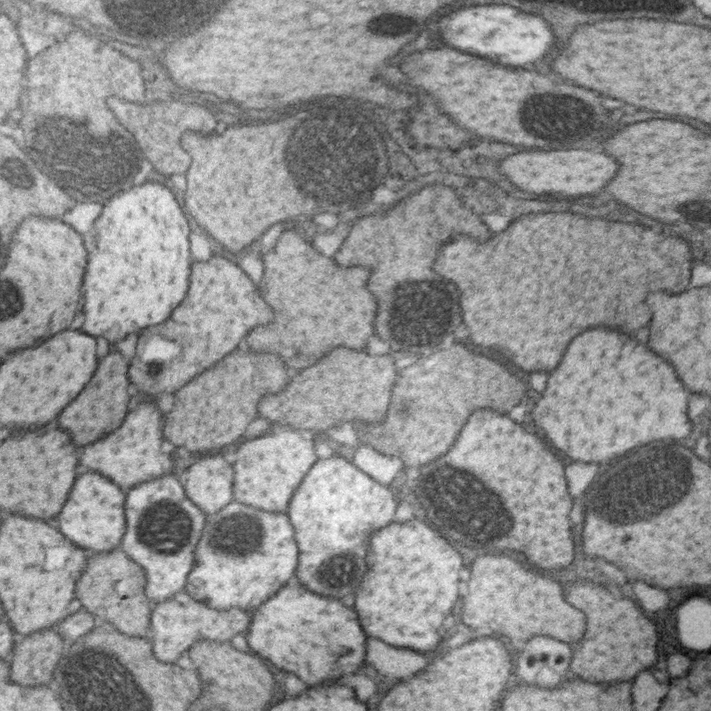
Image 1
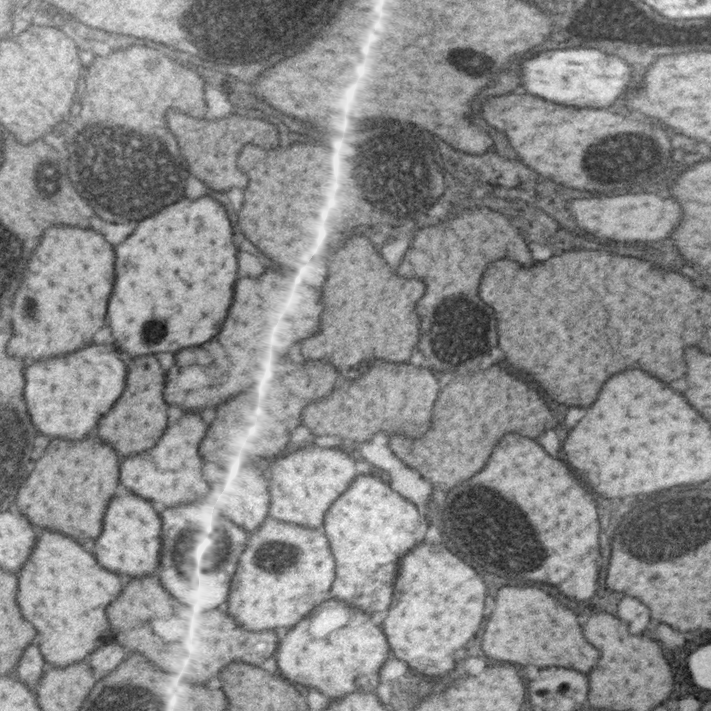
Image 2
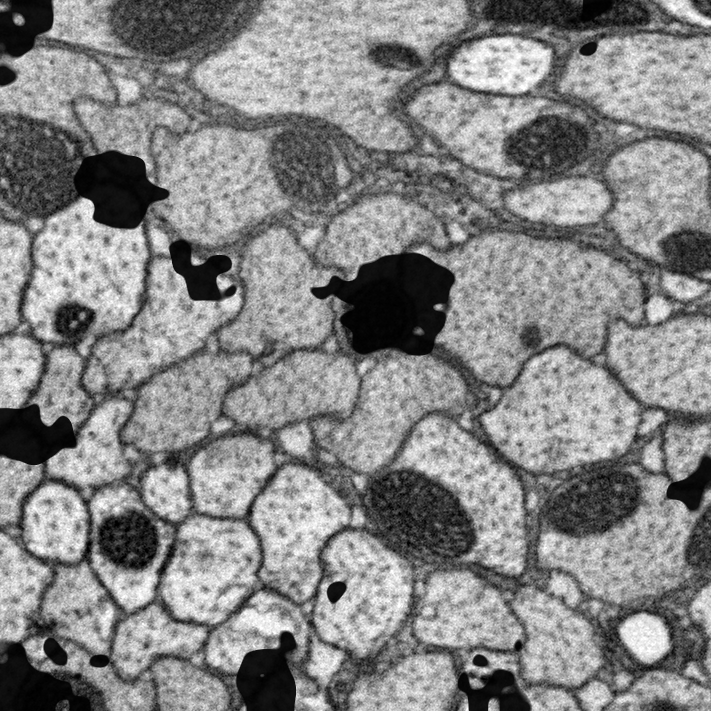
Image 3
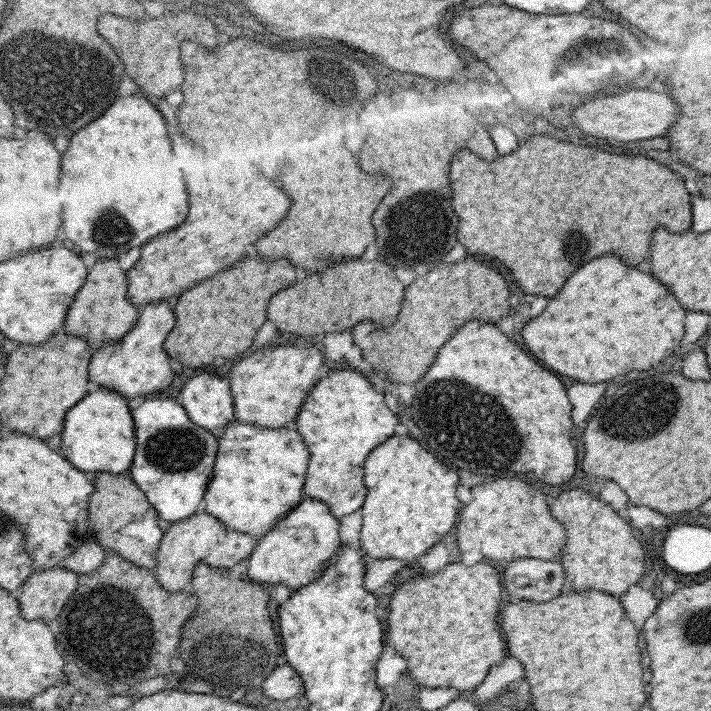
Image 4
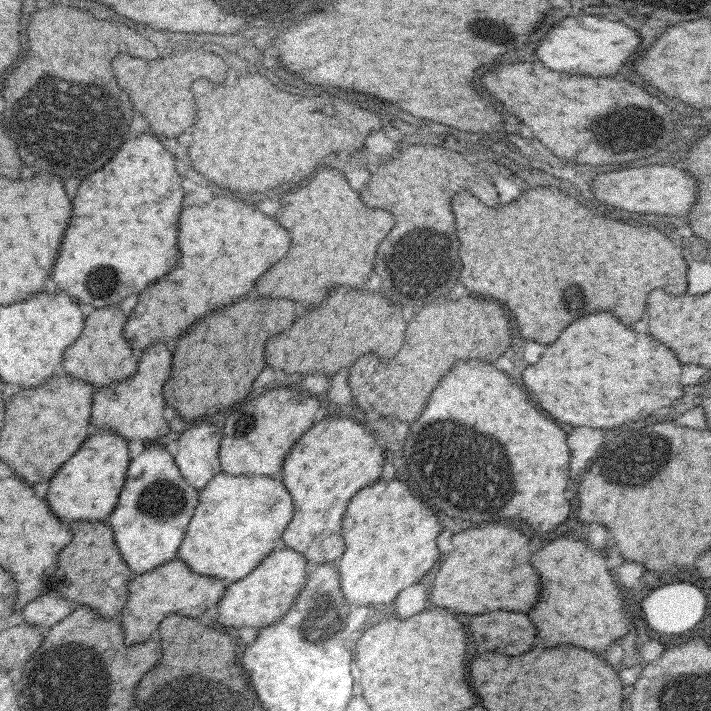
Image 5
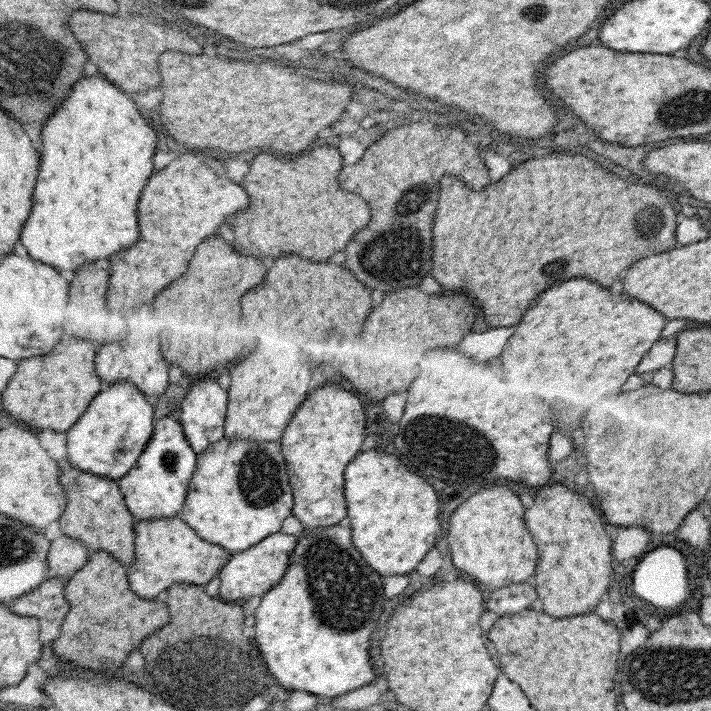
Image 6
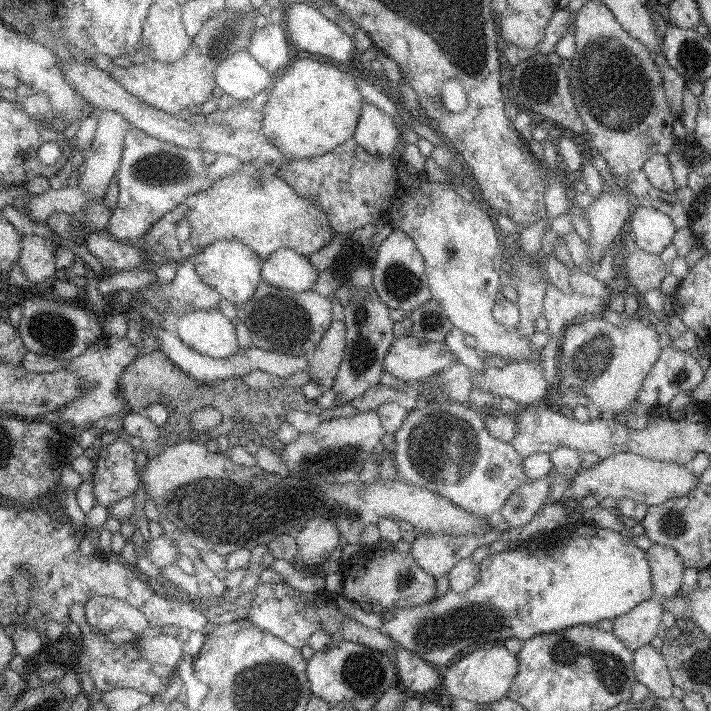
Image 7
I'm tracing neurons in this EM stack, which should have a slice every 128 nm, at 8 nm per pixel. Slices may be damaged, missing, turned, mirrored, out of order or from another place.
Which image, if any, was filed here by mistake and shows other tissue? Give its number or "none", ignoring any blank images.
7

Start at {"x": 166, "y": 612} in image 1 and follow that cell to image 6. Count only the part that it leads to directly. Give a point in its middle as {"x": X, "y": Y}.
{"x": 170, "y": 551}

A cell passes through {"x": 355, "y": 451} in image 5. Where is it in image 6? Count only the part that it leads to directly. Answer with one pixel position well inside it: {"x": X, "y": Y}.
{"x": 327, "y": 433}

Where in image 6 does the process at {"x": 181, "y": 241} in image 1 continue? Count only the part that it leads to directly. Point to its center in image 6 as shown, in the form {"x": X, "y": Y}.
{"x": 97, "y": 159}

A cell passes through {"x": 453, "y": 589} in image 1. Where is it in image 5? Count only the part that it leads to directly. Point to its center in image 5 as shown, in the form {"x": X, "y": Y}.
{"x": 393, "y": 545}

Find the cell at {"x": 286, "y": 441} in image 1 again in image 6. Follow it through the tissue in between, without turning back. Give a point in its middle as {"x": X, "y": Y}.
{"x": 261, "y": 400}

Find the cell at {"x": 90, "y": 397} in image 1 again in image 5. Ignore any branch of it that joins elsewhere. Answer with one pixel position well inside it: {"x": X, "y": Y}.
{"x": 105, "y": 355}

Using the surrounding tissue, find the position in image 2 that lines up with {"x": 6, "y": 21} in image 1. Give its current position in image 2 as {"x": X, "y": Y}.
{"x": 64, "y": 39}

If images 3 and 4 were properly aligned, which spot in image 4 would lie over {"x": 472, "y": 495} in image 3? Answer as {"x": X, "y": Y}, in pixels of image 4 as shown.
{"x": 520, "y": 413}

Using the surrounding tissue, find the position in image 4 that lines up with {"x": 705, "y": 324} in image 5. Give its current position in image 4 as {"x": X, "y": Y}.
{"x": 709, "y": 255}

